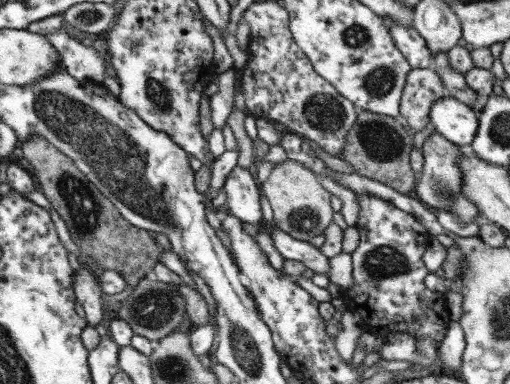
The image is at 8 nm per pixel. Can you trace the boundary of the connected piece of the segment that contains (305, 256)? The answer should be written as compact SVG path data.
M273 226L271 232L268 233L271 235L275 250L284 260L302 262L302 265L312 270L314 274L326 275L328 273L328 258L323 256L318 248L307 242L291 238L289 234L281 232L276 226Z

